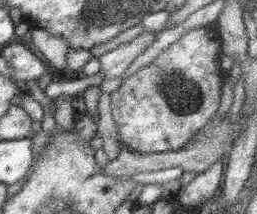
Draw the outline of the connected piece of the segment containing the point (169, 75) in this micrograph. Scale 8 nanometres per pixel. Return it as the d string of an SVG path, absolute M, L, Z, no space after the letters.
M198 27L184 33L149 65L123 79L119 88L110 93L112 114L121 140L140 153L175 152L187 145L194 134L209 124L219 108L224 84L224 71L217 62L221 53L222 40L217 29Z

